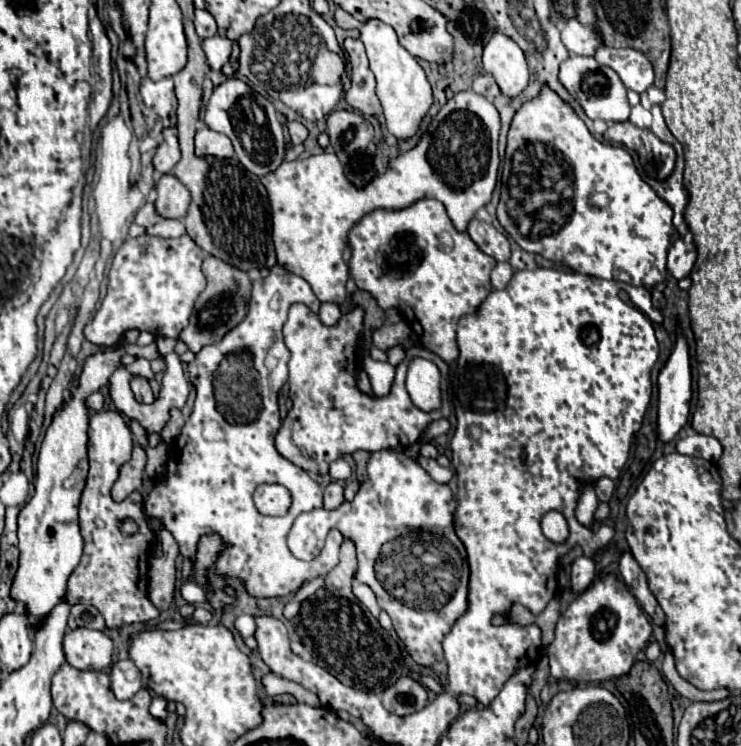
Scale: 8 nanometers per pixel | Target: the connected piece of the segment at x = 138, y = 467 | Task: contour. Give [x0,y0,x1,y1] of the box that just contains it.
[111,444,145,502]

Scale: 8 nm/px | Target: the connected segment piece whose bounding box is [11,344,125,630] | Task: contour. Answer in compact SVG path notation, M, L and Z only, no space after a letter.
M111 346L95 352L87 358L85 368L79 378L79 388L73 390L73 396L67 404L55 414L53 424L49 426L37 462L37 480L35 494L19 512L19 568L13 578L11 598L21 604L31 618L31 626L37 630L49 612L63 600L67 592L67 580L77 568L83 552L83 538L79 534L77 522L77 504L85 488L85 476L89 470L87 464L87 406L85 400L89 394L107 386L109 376L119 368L119 358L125 354L125 348Z

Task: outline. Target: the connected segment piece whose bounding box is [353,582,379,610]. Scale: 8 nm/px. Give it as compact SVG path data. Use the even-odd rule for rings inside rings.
M355 582L355 584L353 584L353 592L355 592L355 596L357 596L369 610L379 610L379 606L377 606L377 598L375 598L373 590L371 590L367 584L363 584L363 582Z

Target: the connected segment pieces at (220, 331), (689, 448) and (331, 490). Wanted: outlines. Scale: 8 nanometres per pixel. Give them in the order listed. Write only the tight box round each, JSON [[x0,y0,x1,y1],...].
[[179,256,251,354],[677,434,721,462],[323,482,343,510]]

